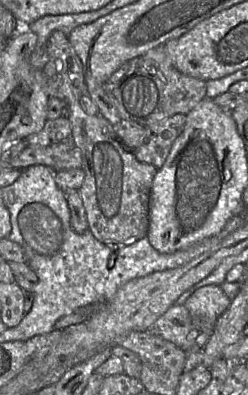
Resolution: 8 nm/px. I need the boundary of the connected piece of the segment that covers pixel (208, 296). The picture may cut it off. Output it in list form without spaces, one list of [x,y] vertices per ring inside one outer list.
[[[207,285],[197,289],[183,305],[191,315],[216,322],[231,302],[220,286]]]

